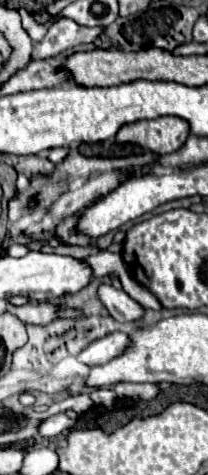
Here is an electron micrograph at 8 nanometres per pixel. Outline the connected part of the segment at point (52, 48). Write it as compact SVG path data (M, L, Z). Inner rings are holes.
M62 18L56 24L48 26L48 32L46 32L44 40L34 46L32 58L46 58L46 60L50 60L50 58L58 56L60 52L64 52L64 50L68 50L68 48L72 48L76 44L90 44L90 42L94 42L102 32L104 32L102 26L84 28L84 26L78 26L74 20Z

